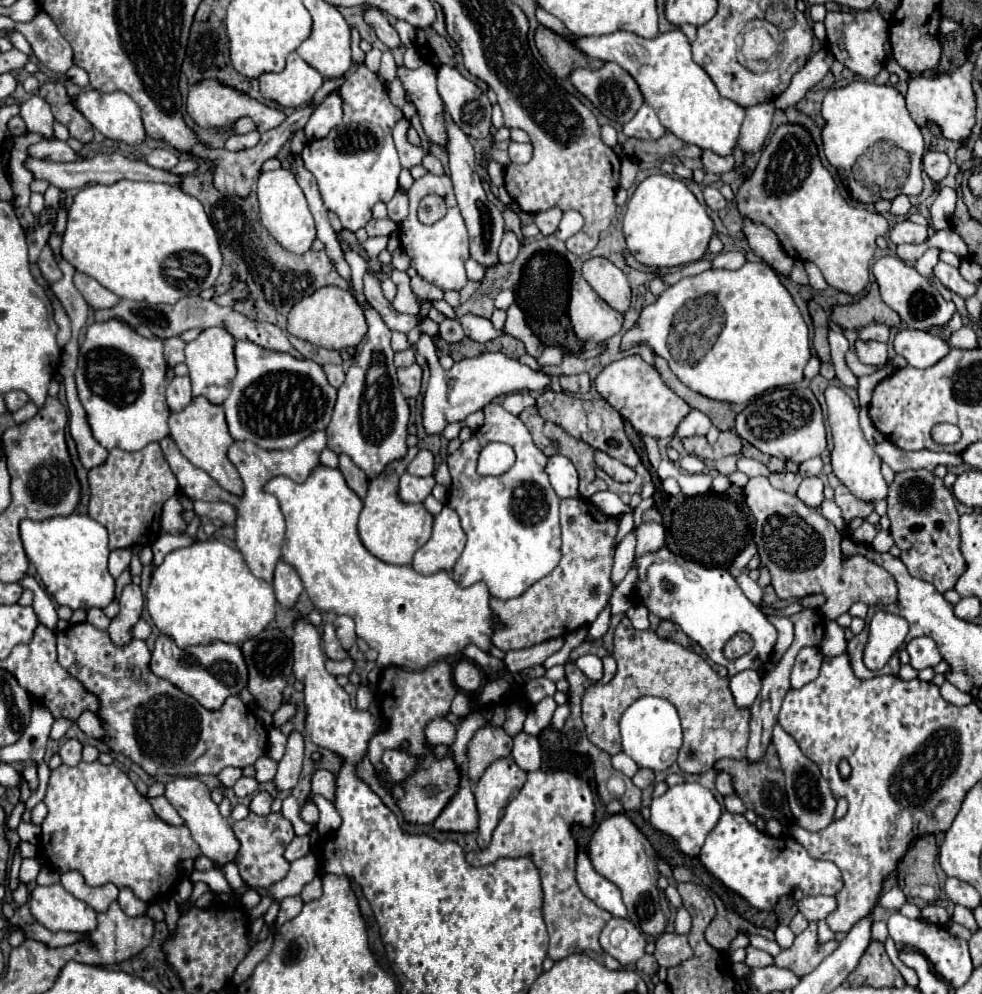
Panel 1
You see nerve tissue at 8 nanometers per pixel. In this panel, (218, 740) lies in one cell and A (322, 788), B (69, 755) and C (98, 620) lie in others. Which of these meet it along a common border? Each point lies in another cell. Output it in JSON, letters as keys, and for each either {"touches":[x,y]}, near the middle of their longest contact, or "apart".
{"A":"apart","B":"apart","C":{"touches":[95,626]}}

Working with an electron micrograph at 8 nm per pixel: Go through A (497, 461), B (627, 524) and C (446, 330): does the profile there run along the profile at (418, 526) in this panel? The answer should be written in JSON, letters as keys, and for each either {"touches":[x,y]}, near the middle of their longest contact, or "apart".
{"A":"apart","B":"apart","C":"apart"}

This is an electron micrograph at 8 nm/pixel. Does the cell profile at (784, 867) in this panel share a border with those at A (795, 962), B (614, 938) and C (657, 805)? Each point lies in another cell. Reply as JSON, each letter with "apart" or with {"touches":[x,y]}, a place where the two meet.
{"A":"apart","B":"apart","C":{"touches":[709,833]}}

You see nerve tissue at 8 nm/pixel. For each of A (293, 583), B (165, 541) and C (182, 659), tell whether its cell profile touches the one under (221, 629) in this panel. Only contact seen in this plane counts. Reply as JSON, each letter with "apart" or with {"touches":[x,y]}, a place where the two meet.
{"A":{"touches":[274,593]},"B":{"touches":[172,551]},"C":{"touches":[197,644]}}

